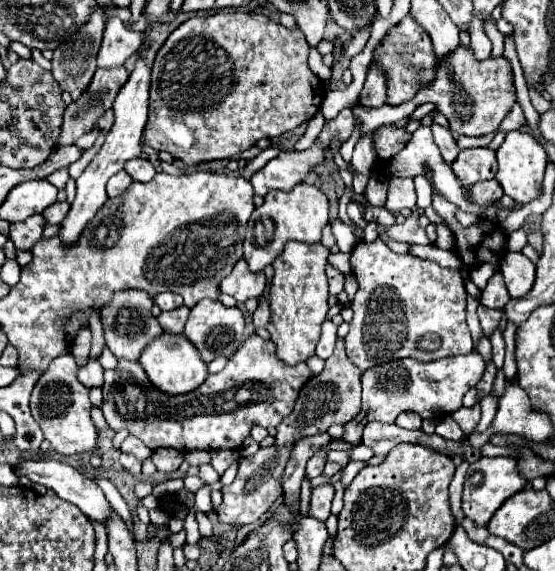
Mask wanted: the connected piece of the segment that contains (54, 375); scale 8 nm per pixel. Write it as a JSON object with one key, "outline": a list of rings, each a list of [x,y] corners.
{"outline":[[[65,353],[49,365],[49,369],[37,381],[31,393],[31,413],[37,419],[45,439],[51,443],[51,449],[61,455],[79,455],[97,451],[97,429],[89,417],[91,401],[89,389],[81,385],[75,377],[77,363],[71,353]]]}

